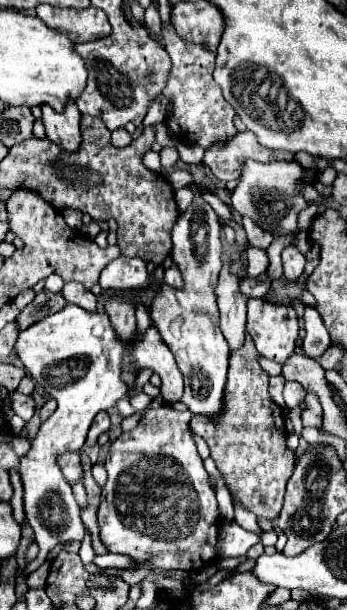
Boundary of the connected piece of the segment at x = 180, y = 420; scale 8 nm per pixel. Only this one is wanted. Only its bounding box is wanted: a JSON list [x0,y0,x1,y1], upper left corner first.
[97,406,219,572]

